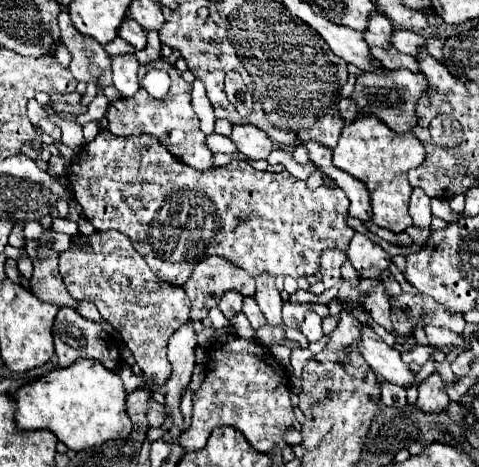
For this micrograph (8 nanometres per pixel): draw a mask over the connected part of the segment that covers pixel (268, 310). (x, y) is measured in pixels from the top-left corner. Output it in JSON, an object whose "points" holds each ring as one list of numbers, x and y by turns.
{"points":[[256,276,256,302,262,308,270,326,284,326,282,324,282,298,274,284,274,276]]}

